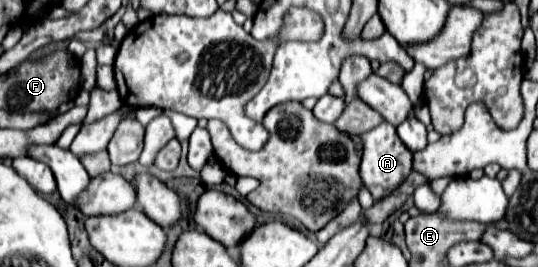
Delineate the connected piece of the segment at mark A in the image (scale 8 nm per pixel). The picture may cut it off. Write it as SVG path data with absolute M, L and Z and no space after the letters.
M382 121L378 127L362 133L360 139L362 139L362 163L360 163L362 181L366 183L374 199L390 195L412 169L412 151L406 149L406 145L402 145L396 127L392 127L388 121Z

